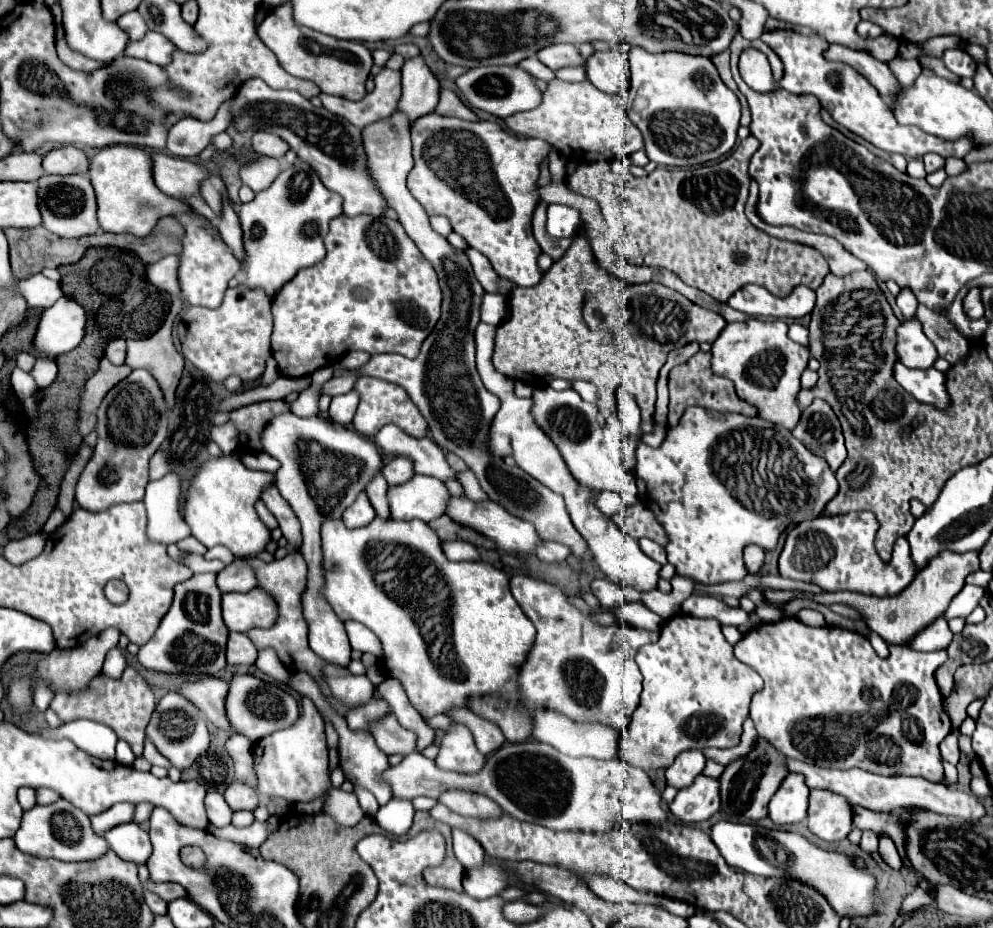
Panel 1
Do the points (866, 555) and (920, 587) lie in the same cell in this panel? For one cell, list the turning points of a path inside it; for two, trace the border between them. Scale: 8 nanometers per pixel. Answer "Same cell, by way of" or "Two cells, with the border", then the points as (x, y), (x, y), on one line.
Two cells, with the border (826, 593), (851, 591), (878, 597), (897, 596), (897, 594), (906, 590), (907, 586), (913, 582), (919, 570)

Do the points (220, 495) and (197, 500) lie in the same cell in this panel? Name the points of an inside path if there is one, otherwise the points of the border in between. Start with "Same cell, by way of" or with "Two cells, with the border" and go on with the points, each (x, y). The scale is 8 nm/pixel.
Same cell, by way of (208, 499)

